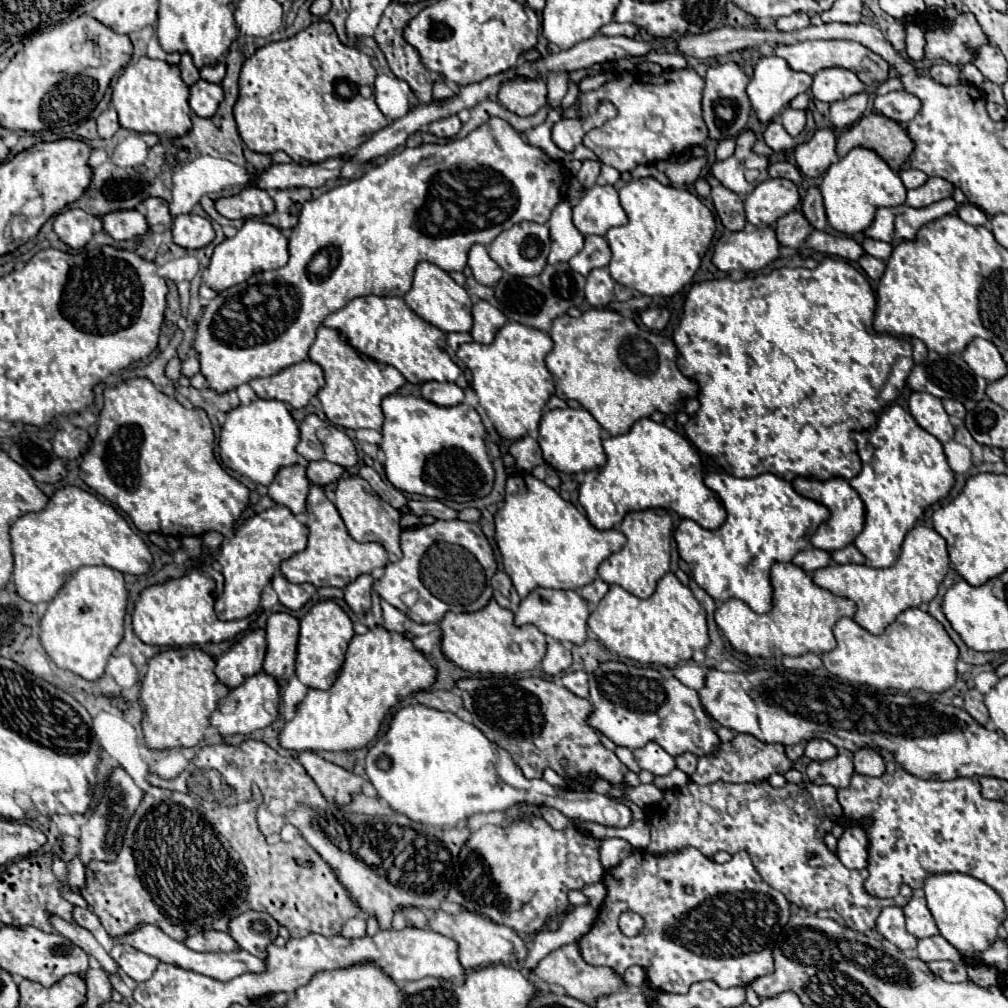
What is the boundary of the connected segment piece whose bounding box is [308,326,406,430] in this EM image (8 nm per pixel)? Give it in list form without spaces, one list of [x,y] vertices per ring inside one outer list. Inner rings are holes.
[[[320,326],[316,330],[314,344],[308,350],[308,360],[318,364],[324,372],[326,384],[318,392],[318,400],[322,404],[326,418],[332,424],[342,428],[352,428],[352,430],[360,430],[360,428],[380,430],[382,428],[382,422],[384,422],[384,414],[380,408],[382,398],[394,394],[406,382],[404,376],[396,372],[396,368],[360,358],[360,354],[346,344],[344,336],[340,336],[336,330],[326,326]]]

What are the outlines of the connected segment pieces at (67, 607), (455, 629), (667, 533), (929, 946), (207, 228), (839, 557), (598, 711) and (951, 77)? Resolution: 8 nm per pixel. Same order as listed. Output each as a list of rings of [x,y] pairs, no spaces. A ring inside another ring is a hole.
[[[82,566],[56,594],[56,598],[48,604],[48,610],[40,622],[40,642],[46,654],[54,660],[58,668],[70,670],[72,674],[84,680],[98,680],[104,670],[110,654],[118,648],[124,636],[124,616],[126,616],[128,592],[124,586],[122,572],[116,572],[108,566]]]
[[[490,600],[478,612],[454,614],[448,612],[442,622],[442,654],[462,670],[468,672],[488,672],[488,674],[522,674],[534,670],[546,652],[546,636],[534,626],[524,628],[514,626],[514,614],[496,600]]]
[[[640,510],[640,512],[630,512],[622,524],[620,530],[626,536],[626,546],[620,552],[614,552],[608,556],[602,566],[600,566],[600,578],[606,584],[618,584],[630,594],[638,598],[648,598],[654,594],[658,580],[670,572],[670,552],[672,552],[672,516],[668,510]]]
[[[942,936],[918,940],[916,952],[922,962],[932,962],[932,960],[950,960],[950,962],[958,962],[958,964],[962,962],[960,952]]]
[[[180,214],[172,226],[174,242],[182,248],[204,248],[214,240],[212,224],[196,214]]]
[[[848,544],[848,546],[842,548],[842,550],[834,550],[834,552],[830,554],[830,558],[832,558],[834,562],[838,562],[838,564],[864,564],[864,562],[866,562],[866,558],[858,552],[858,548],[856,548],[854,544]]]
[[[632,662],[600,664],[590,676],[590,702],[594,712],[588,724],[608,736],[616,746],[634,750],[648,742],[658,742],[670,756],[692,752],[698,758],[714,756],[720,748],[720,738],[712,728],[712,718],[700,704],[698,692],[684,686],[674,676],[664,676],[652,666]]]
[[[944,62],[932,64],[928,70],[928,76],[944,86],[956,86],[960,82],[960,70],[950,64],[944,64]]]

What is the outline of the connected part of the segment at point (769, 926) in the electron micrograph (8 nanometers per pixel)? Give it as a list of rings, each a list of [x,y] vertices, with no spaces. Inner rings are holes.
[[[684,848],[664,856],[636,850],[604,874],[604,884],[608,894],[600,906],[598,920],[592,930],[580,938],[580,954],[588,964],[608,966],[620,974],[634,964],[644,966],[648,980],[652,980],[652,988],[676,994],[688,992],[688,988],[700,980],[714,980],[722,988],[732,988],[748,986],[752,980],[772,974],[772,944],[790,918],[790,902],[782,892],[760,878],[746,852],[738,852],[726,864],[718,864],[696,852],[696,848]],[[684,886],[692,886],[694,892],[686,894]],[[626,910],[632,910],[646,920],[644,930],[636,938],[624,936],[618,928],[618,918]]]

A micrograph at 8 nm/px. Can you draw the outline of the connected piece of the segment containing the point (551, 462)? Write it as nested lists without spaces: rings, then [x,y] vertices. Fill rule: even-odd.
[[[556,408],[556,410],[548,410],[542,416],[538,444],[542,448],[542,456],[548,466],[552,466],[558,472],[576,474],[576,472],[596,470],[606,464],[606,454],[602,448],[600,434],[602,434],[602,426],[584,408],[578,408],[578,410]]]

